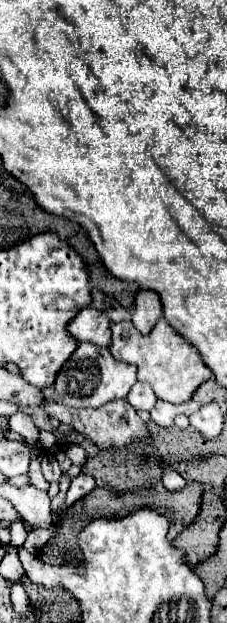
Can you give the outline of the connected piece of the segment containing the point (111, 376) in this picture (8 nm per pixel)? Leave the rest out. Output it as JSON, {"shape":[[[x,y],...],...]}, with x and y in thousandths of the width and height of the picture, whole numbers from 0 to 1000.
{"shape":[[[396,551],[344,554],[317,573],[282,583],[264,599],[247,599],[247,612],[211,624],[176,624],[185,634],[238,647],[273,647],[291,653],[441,653],[476,644],[546,640],[573,621],[599,615],[599,589],[564,583],[502,579],[493,567],[467,557],[423,557]]]}

